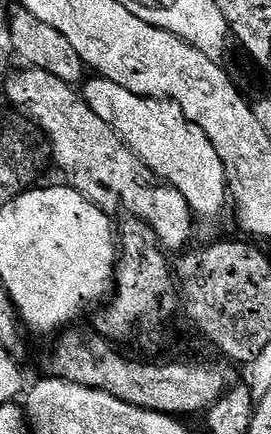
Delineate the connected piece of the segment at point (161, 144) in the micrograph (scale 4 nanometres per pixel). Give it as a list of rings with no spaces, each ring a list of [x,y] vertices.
[[[95,75],[92,78],[92,81],[82,82],[84,99],[143,160],[149,171],[153,171],[166,185],[181,191],[192,212],[198,216],[200,213],[203,217],[215,217],[226,205],[228,208],[227,172],[221,155],[217,155],[217,147],[209,143],[209,135],[187,118],[178,103],[170,99],[142,97],[107,77]]]

